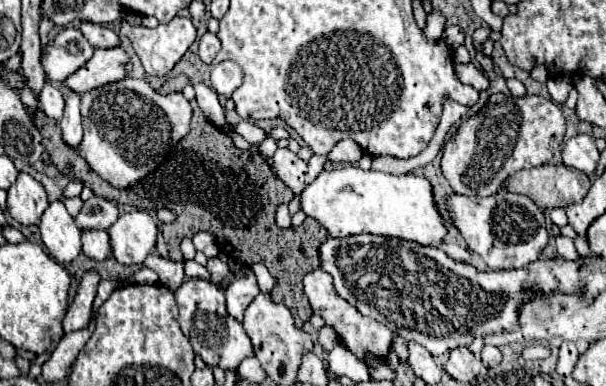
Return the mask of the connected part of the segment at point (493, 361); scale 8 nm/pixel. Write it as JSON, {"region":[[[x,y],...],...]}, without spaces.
{"region":[[[484,346],[482,348],[482,362],[484,362],[484,366],[488,366],[488,368],[492,368],[492,366],[498,366],[500,362],[502,362],[502,354],[500,354],[500,350],[496,348],[496,346]]]}

